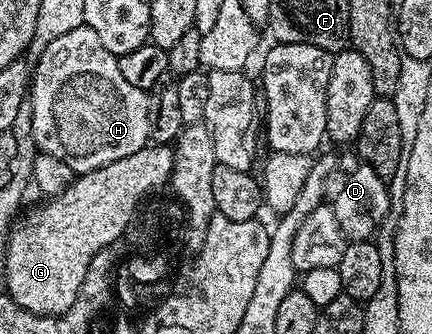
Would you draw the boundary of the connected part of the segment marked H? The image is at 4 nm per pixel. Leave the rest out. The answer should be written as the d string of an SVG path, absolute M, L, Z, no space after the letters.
M91 28L68 30L49 43L33 65L28 99L32 102L32 134L37 151L64 161L71 173L100 170L100 166L120 162L120 158L128 158L147 147L150 140L151 97L125 80L124 74L120 74L118 57L104 50L104 42Z

